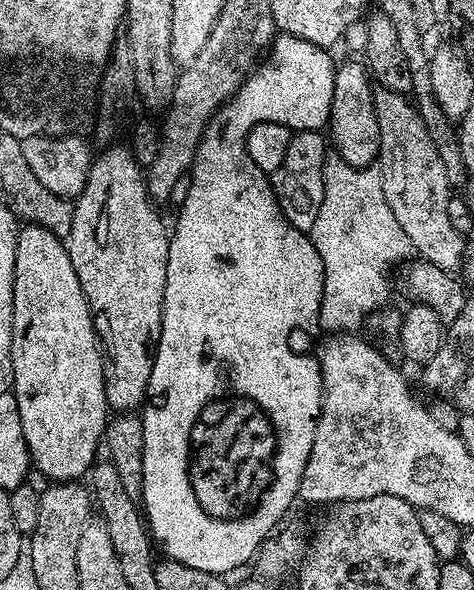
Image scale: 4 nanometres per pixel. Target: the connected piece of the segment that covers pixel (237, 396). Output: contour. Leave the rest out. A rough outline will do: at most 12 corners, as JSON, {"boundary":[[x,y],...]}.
{"boundary":[[278,35],[210,118],[140,413],[166,557],[230,574],[298,499],[323,258],[247,154],[328,125]]}

